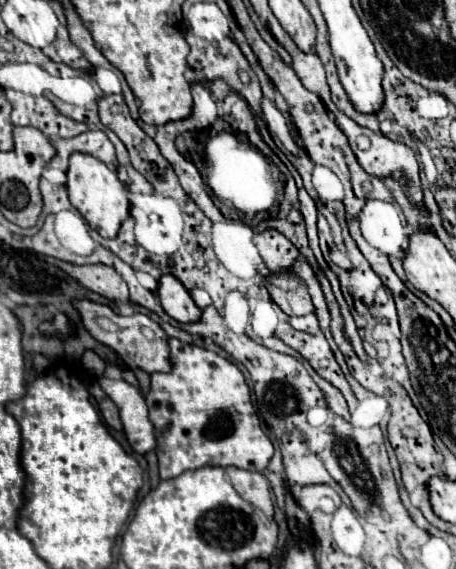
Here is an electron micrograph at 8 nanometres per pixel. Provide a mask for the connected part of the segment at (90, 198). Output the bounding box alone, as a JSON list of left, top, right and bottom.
[68,154,130,238]

